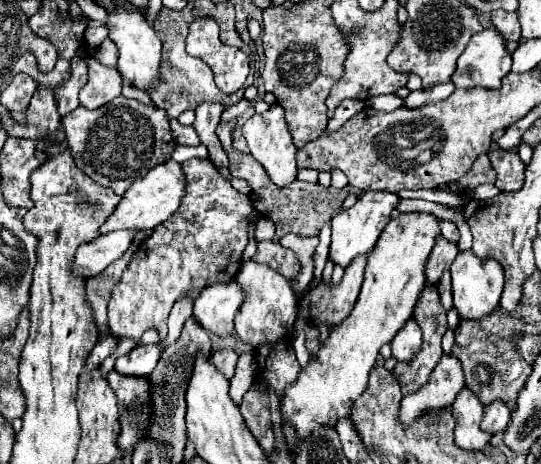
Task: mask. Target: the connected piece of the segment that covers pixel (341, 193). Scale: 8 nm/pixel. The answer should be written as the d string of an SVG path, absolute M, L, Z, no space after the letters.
M234 120L232 122L220 122L218 124L218 138L230 158L230 174L234 178L244 178L250 182L250 188L252 188L252 204L254 208L264 216L264 218L270 218L274 224L276 224L276 236L282 238L284 234L298 234L298 236L318 236L320 228L324 224L328 224L334 216L334 212L340 208L340 204L346 200L348 194L354 194L356 198L360 198L364 194L364 190L360 188L354 188L354 186L346 186L342 190L334 190L334 186L330 188L324 188L322 184L310 184L310 182L302 182L302 180L294 180L292 184L280 188L276 186L274 182L270 182L270 176L268 172L260 166L260 162L256 162L252 158L252 154L244 154L244 152L238 152L232 148L232 130L234 130Z

